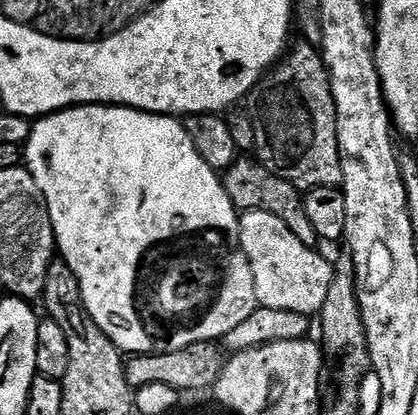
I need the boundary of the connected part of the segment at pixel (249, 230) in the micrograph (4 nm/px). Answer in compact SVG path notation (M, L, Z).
M245 210L240 214L240 236L238 239L239 249L246 256L246 260L250 260L250 268L254 268L254 288L258 288L258 300L260 301L261 306L265 306L266 308L282 308L286 312L298 312L299 314L306 314L309 316L315 315L319 310L326 304L326 294L330 292L330 286L332 284L332 275L334 273L334 266L331 261L327 262L326 259L323 258L322 255L319 254L319 249L313 248L311 246L307 246L306 244L302 244L302 240L298 240L298 236L294 236L294 232L290 232L290 228L286 228L286 224L282 224L282 220L278 220L278 216L270 216L270 212L262 212L261 210Z

